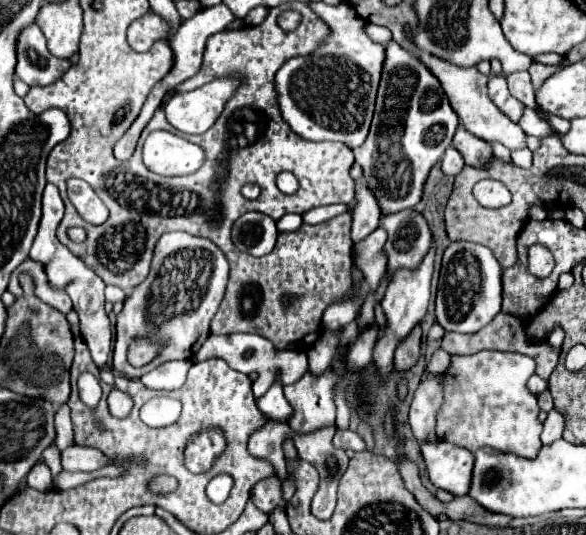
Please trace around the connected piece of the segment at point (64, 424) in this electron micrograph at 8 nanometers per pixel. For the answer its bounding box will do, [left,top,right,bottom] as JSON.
[55,406,73,450]

